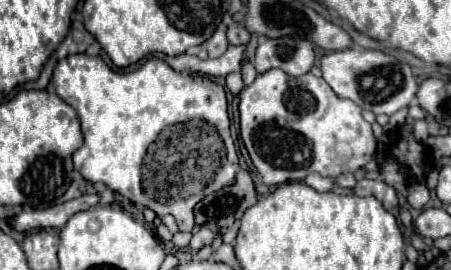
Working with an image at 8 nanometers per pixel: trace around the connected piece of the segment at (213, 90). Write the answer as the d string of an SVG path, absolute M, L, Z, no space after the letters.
M71 54L65 60L61 60L55 70L53 70L53 84L55 84L55 92L77 110L79 120L81 120L81 132L85 136L85 142L79 150L73 152L73 164L75 168L81 172L81 176L89 182L103 182L105 186L109 186L111 190L115 190L117 194L127 196L133 204L137 206L145 206L151 208L159 218L163 218L165 214L171 214L177 220L177 226L181 232L191 232L195 226L195 216L193 216L193 208L199 200L203 200L203 196L227 186L235 182L235 174L239 172L239 156L233 144L233 138L229 134L229 116L227 116L227 98L225 98L225 90L223 86L215 84L213 80L209 80L207 76L199 76L199 74L185 74L185 72L175 72L171 66L167 66L163 60L159 58L149 58L141 68L133 70L133 72L115 72L111 70L105 60L101 56L87 56L87 54Z

